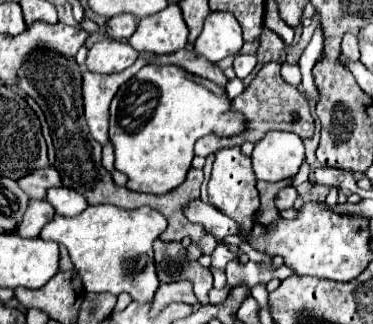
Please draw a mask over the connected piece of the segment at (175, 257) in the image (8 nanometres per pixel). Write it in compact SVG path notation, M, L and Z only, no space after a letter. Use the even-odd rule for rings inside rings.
M155 240L153 252L155 252L157 278L161 284L189 280L189 282L193 282L199 304L203 306L209 302L207 292L213 286L213 276L197 260L187 258L187 250L181 246L181 242Z

